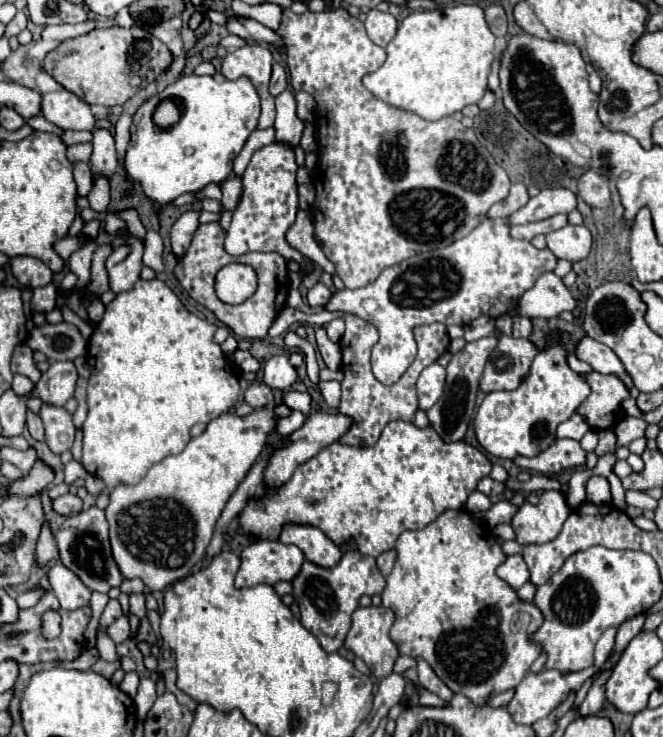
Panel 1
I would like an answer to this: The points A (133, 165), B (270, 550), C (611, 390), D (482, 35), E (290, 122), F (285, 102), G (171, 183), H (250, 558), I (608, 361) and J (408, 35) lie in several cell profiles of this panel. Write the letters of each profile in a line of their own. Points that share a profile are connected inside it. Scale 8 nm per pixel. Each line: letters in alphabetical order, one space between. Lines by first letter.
A G
B H
C
D J
E F
I

